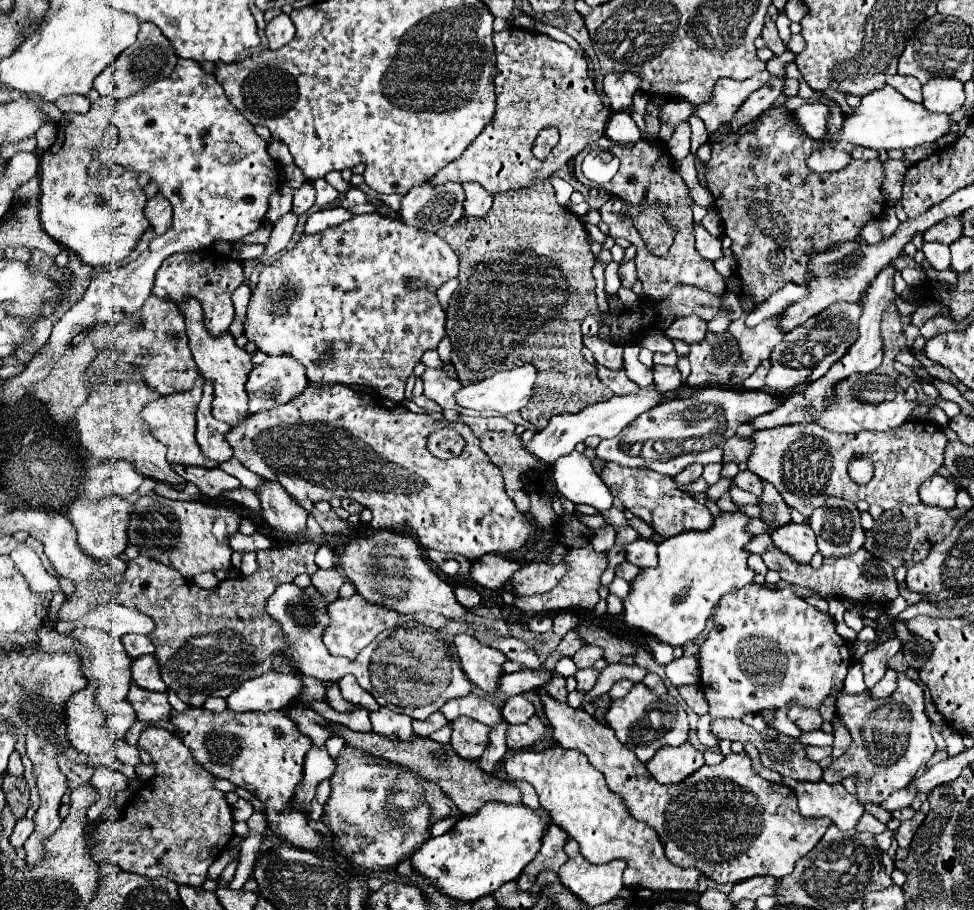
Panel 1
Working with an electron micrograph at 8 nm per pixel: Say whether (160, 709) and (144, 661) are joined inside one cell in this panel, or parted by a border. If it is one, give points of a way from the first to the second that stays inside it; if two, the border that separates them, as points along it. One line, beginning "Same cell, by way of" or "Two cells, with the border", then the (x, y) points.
Two cells, with the border (132, 681), (135, 684), (137, 684), (139, 688), (144, 688), (145, 690), (151, 692), (167, 693)

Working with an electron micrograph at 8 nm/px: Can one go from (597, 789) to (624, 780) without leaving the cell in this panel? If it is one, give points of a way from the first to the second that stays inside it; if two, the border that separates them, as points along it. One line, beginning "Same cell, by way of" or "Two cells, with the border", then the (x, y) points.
Two cells, with the border (582, 753), (587, 756), (589, 762), (599, 772), (602, 772), (607, 786), (621, 797), (625, 808), (628, 809), (631, 816), (635, 819)

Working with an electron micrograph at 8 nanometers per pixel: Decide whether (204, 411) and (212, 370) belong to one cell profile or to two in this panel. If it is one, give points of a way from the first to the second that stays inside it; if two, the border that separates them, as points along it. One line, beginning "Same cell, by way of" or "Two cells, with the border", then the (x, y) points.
Two cells, with the border (206, 380), (212, 381), (213, 385), (214, 398), (212, 403), (212, 415), (217, 420), (220, 420), (222, 423), (227, 423), (230, 427)

